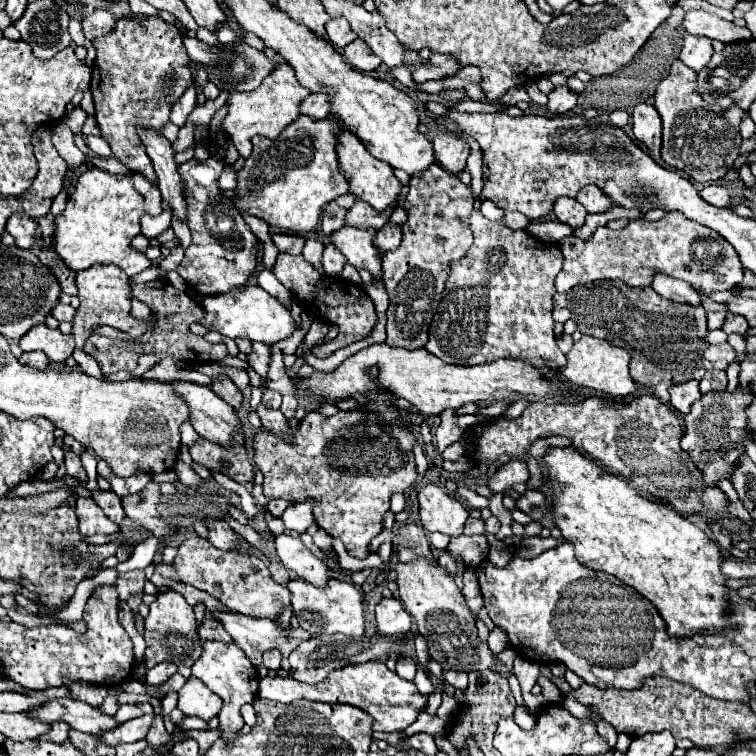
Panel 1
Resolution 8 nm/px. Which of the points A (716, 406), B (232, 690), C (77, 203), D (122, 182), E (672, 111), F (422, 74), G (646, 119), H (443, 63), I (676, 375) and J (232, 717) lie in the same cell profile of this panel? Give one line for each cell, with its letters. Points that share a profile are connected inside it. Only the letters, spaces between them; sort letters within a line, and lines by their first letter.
A
B J
C D
E
F H
G
I

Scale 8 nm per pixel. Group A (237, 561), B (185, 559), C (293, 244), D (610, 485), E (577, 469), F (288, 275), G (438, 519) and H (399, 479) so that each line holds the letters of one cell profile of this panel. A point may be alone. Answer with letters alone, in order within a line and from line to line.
A B
C
D E
F
G
H

